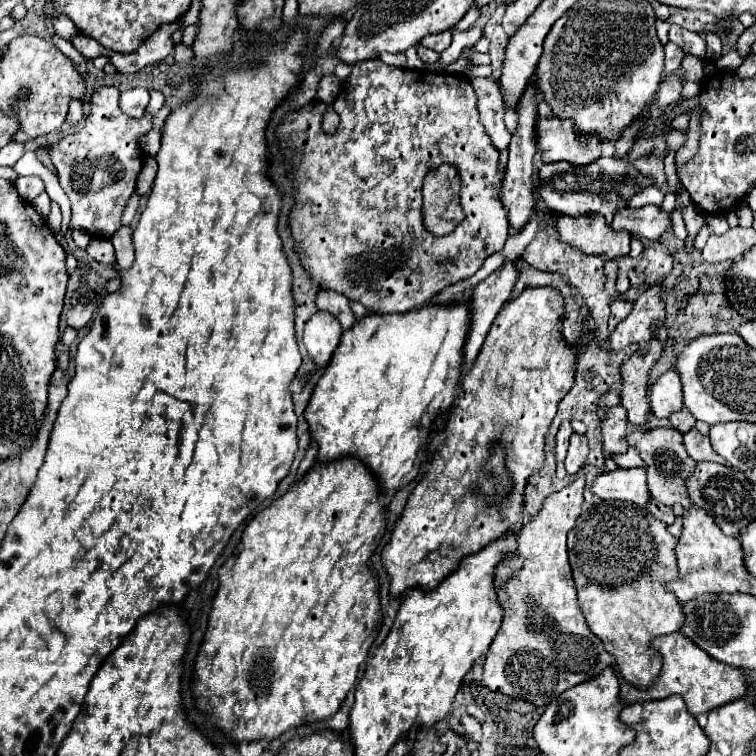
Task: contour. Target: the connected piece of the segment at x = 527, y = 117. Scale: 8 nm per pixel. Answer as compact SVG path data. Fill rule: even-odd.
M529 84L529 88L525 90L521 102L519 102L519 126L513 134L511 146L509 146L509 164L503 176L503 188L501 188L501 198L503 198L503 208L507 210L507 218L509 218L509 226L515 230L523 230L523 226L527 224L533 208L535 208L535 196L533 196L533 176L535 176L535 154L537 154L537 146L535 146L535 120L537 120L537 102L535 102L535 88Z

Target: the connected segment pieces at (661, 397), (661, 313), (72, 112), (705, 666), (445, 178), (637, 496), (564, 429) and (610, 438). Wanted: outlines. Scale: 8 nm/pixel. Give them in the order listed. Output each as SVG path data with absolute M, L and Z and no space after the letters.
M675 370L665 372L657 382L651 386L649 404L651 412L657 418L669 418L673 412L683 408L683 384L679 382L679 374Z
M659 284L645 290L633 304L631 314L611 332L603 348L617 352L631 342L649 342L653 338L655 324L665 322L665 302L659 298L659 292Z
M72 100L69 104L69 111L66 116L66 121L69 124L81 124L85 120L85 116L82 111L82 102L80 100Z
M673 632L667 636L657 636L651 642L651 646L663 654L661 674L653 680L653 684L647 690L639 690L639 692L635 686L621 680L621 700L625 704L661 700L661 698L679 694L685 700L687 710L693 716L699 716L713 708L719 708L719 706L725 706L729 702L743 698L743 690L747 690L747 682L743 682L745 670L735 670L735 666L725 666L723 662L715 662L715 658L711 658L705 650L699 650L695 642L689 642L685 634Z
M443 164L425 176L423 184L423 224L435 236L447 236L465 218L459 204L459 170Z
M643 468L605 472L595 478L591 490L603 500L629 500L639 506L645 506L651 500Z
M563 422L559 432L557 432L557 460L563 462L565 460L565 454L567 454L567 446L569 446L569 438L571 438L573 430L571 430L571 424L569 422Z
M615 406L603 420L603 448L609 454L623 454L627 450L627 412Z

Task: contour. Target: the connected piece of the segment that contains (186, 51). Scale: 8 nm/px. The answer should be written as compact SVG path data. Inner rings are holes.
M177 44L175 46L175 64L177 66L187 66L191 60L193 60L191 48L185 48L183 44Z

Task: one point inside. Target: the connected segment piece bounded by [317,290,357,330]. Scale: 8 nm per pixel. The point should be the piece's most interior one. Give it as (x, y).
(333, 302)

